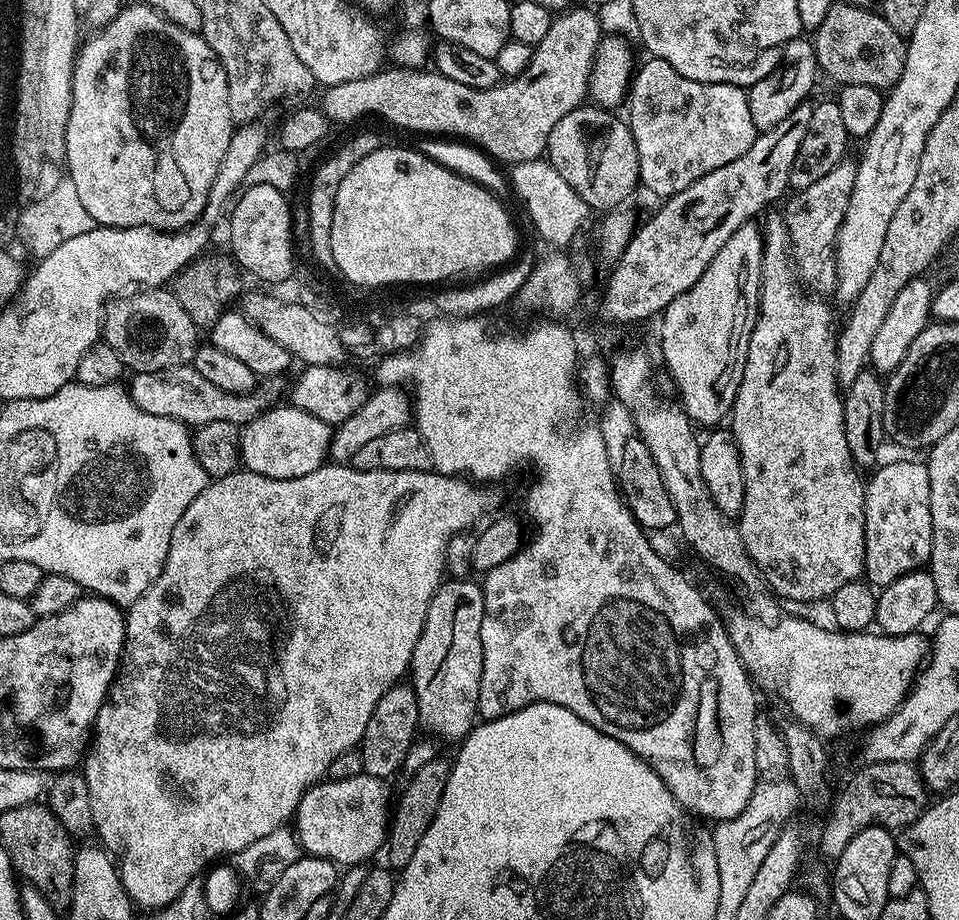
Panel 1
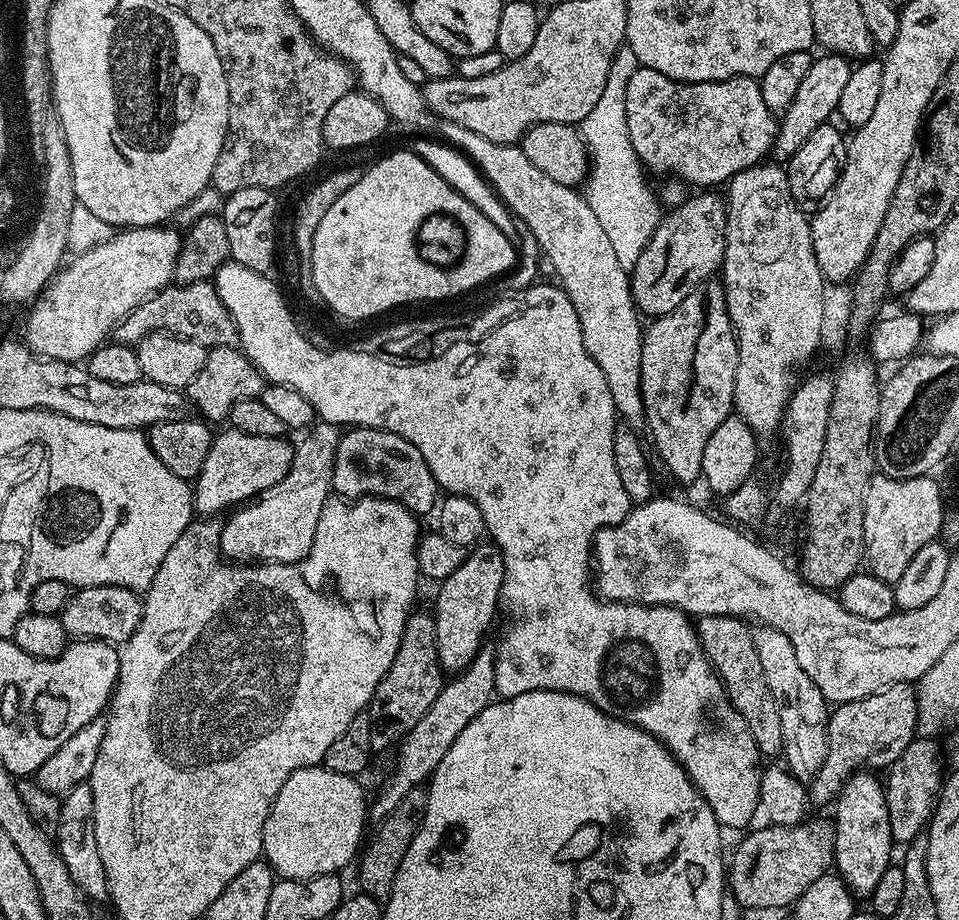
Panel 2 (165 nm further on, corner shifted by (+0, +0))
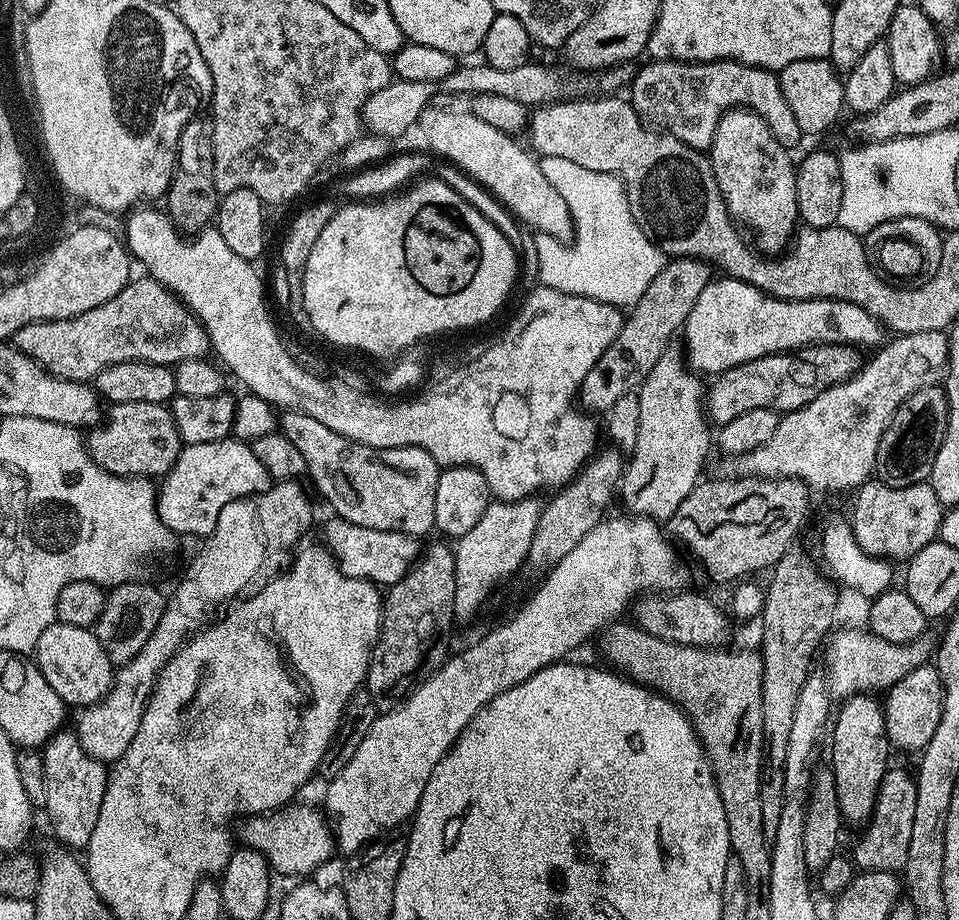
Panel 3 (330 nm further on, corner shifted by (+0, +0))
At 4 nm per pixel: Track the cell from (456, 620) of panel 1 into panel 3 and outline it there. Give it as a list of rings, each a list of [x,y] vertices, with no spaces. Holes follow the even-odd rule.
[[[536,498],[496,500],[481,520],[455,541],[454,614],[457,621],[470,619],[507,576],[525,567],[530,542],[534,542],[534,530],[540,521],[542,504],[538,501]]]

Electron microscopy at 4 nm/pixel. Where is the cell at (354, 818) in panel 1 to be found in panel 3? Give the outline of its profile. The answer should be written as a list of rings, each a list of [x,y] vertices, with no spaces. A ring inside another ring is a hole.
[[[293,803],[271,815],[257,814],[247,817],[238,828],[238,840],[243,847],[253,848],[263,854],[273,869],[284,876],[304,878],[307,872],[320,868],[334,853],[334,828],[329,817],[319,807],[303,808]],[[293,807],[293,808],[292,808]],[[320,812],[321,813],[320,813]]]

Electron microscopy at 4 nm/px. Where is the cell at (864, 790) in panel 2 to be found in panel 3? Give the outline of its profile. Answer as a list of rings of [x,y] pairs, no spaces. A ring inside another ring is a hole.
[[[872,694],[850,696],[841,704],[844,705],[841,708],[839,705],[830,728],[830,740],[832,736],[830,771],[834,774],[834,786],[838,794],[841,817],[847,823],[849,820],[850,823],[860,826],[871,818],[880,783],[890,767],[888,761],[890,745],[886,734],[884,706]]]

